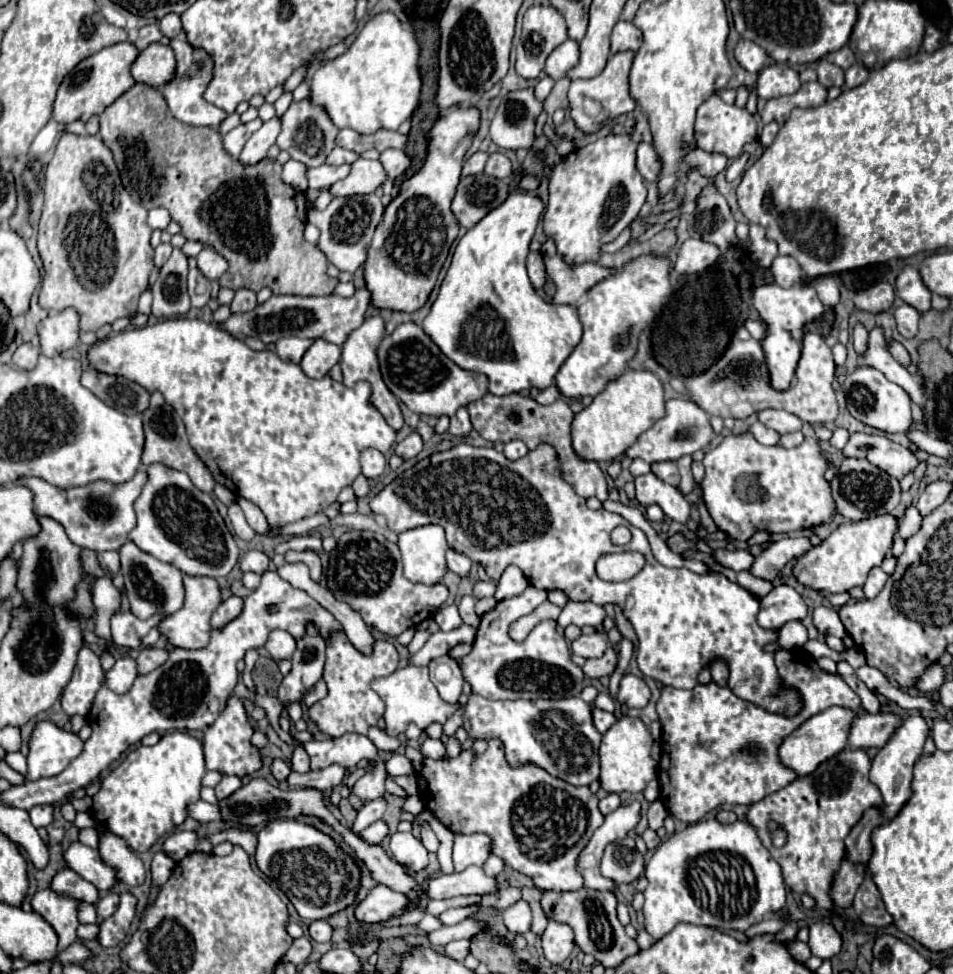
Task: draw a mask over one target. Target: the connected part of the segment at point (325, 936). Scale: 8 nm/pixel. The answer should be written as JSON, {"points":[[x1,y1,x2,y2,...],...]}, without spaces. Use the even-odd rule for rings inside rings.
{"points":[[320,919,320,921,314,921,312,925,310,925,310,937,314,939,314,941,318,941,318,943,326,943,326,941,330,941,330,937,332,937,332,925,326,921,326,919]]}

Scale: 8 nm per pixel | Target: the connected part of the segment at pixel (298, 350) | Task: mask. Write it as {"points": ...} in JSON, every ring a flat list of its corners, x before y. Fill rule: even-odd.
{"points":[[286,337,276,341,278,357,282,357,282,361,292,361,292,363,300,363,302,355,310,345,312,345,310,339,298,339,298,337]]}

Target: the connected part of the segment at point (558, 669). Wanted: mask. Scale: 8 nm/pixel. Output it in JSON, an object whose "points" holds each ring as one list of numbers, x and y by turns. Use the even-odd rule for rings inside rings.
{"points":[[528,587,524,593,500,601,492,611,484,613,480,619,480,627,472,645,472,651,458,661,464,681,470,683,472,693,482,695,486,699,566,699,566,697,578,697,584,689,584,673,578,665,570,661,570,649,564,639,556,631,556,621,540,621,522,643,516,643,508,635,508,627,518,621,524,615,530,615,542,601,546,601,546,591,538,591,534,587]]}

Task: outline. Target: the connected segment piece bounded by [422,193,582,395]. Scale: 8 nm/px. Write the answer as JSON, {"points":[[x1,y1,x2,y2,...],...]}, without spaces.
{"points":[[510,195,498,209,492,209,456,245,452,265,440,285,438,299,426,315,422,329,458,367,484,373,490,379,490,393,506,395,524,389,546,389,554,383,560,365,582,339,582,323,576,305,554,305,544,301,532,287,526,273,528,247,538,227,544,203,536,195]]}

